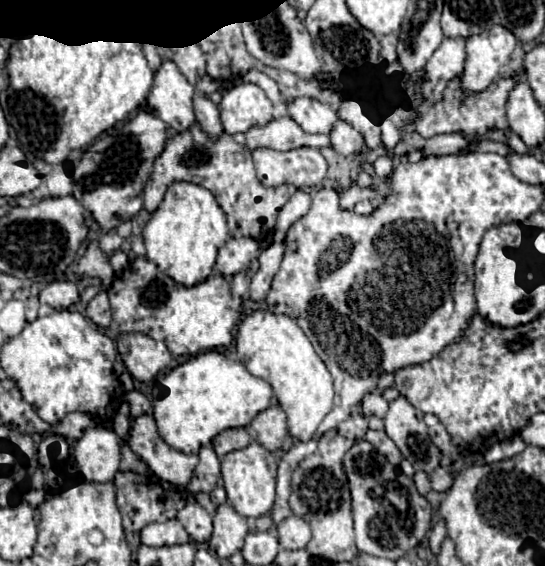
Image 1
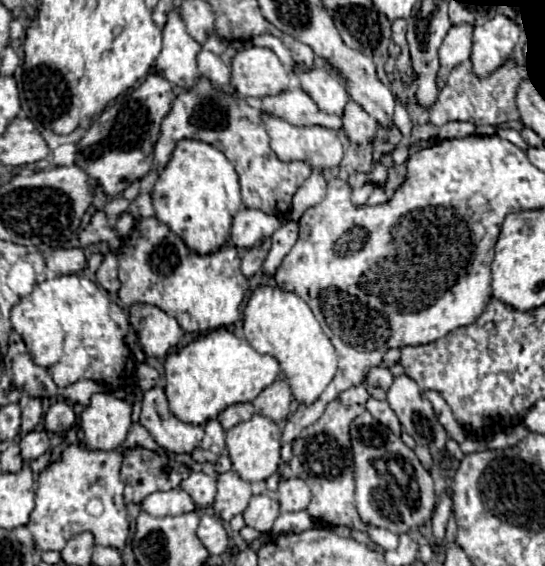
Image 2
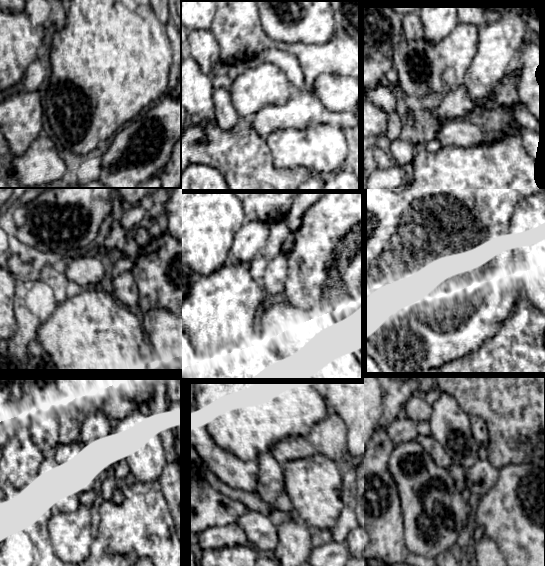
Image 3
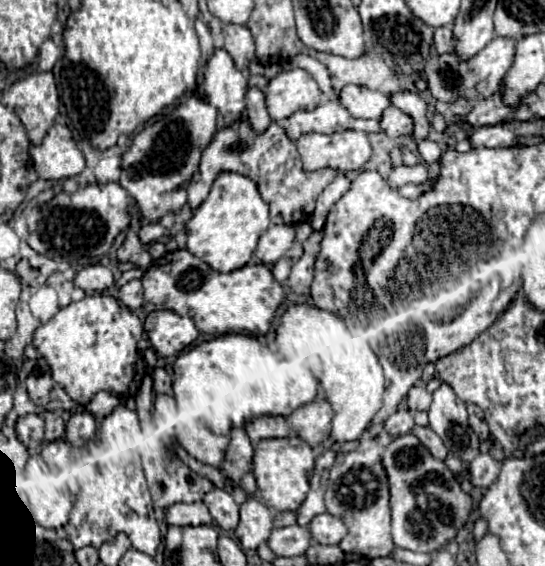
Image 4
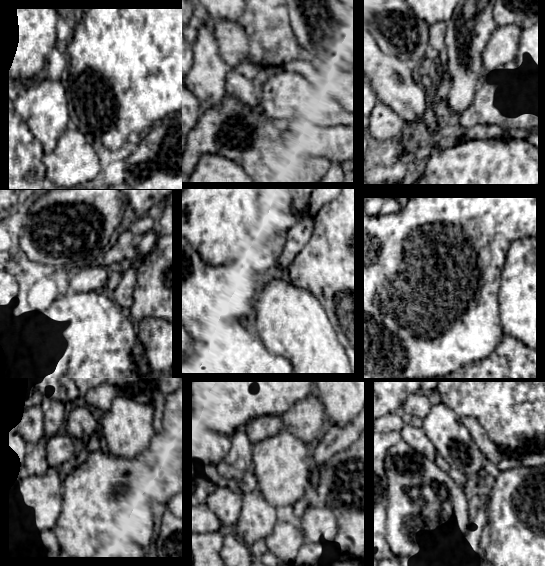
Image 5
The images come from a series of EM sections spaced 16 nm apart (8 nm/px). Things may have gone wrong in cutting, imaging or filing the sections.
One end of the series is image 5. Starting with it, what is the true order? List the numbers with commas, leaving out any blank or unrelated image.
5, 2, 1, 4, 3

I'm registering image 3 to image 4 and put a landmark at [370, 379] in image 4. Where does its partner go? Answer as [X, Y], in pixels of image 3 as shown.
[365, 388]

